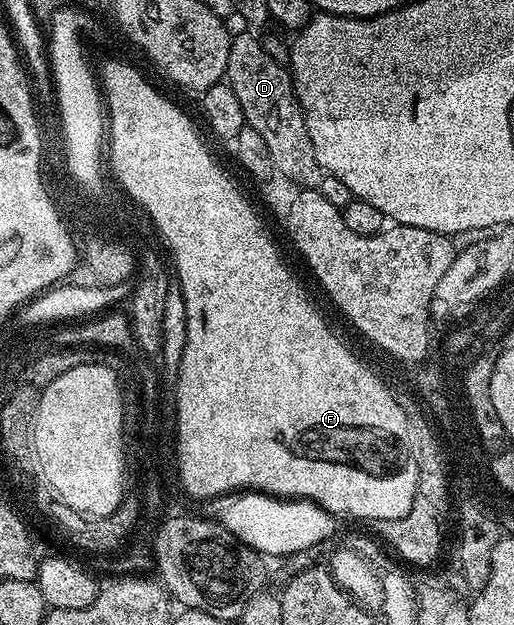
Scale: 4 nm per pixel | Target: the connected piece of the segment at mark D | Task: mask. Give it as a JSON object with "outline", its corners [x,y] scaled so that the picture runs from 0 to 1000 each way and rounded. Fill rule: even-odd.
{"outline":[[[461,51],[451,58],[438,130],[449,138],[453,152],[461,152],[461,165],[469,165],[479,205],[496,206],[500,216],[516,222],[516,235],[523,235],[523,248],[535,262],[535,277],[560,283],[574,299],[619,302],[632,278],[613,253],[564,115],[539,101],[523,82],[516,82],[502,58]]]}

